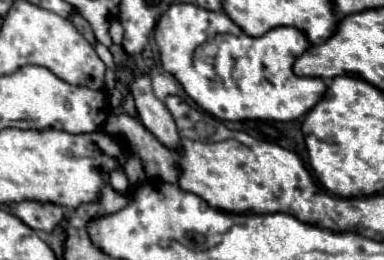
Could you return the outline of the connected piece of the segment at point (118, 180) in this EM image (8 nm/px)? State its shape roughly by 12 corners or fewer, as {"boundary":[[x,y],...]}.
{"boundary":[[124,171],[110,173],[110,185],[118,193],[128,191]]}

